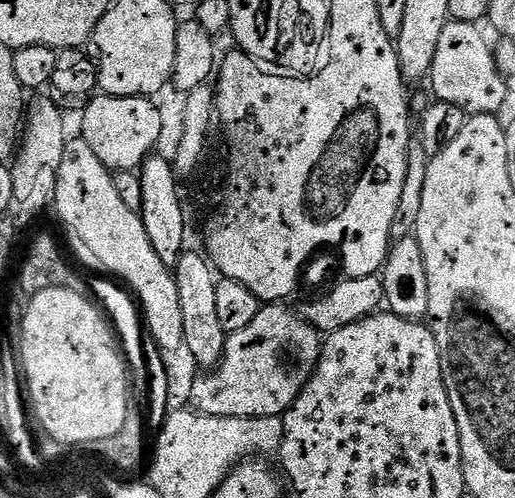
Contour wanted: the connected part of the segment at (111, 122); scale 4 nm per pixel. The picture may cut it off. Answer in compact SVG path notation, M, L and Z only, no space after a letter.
M98 94L86 104L82 117L81 139L92 146L96 158L114 172L133 172L157 149L160 138L160 111L153 99L144 96Z

